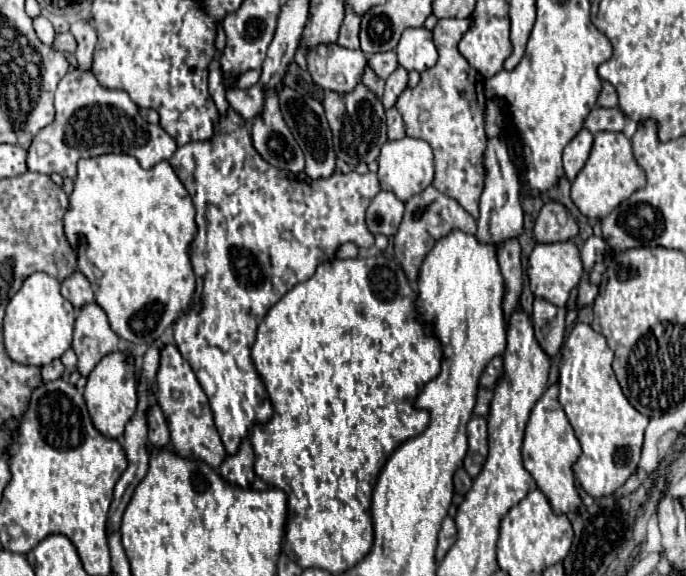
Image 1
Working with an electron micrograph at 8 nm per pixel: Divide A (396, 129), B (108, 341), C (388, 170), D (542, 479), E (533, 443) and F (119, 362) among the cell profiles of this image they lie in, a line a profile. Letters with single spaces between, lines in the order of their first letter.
A
B
C
D E
F

